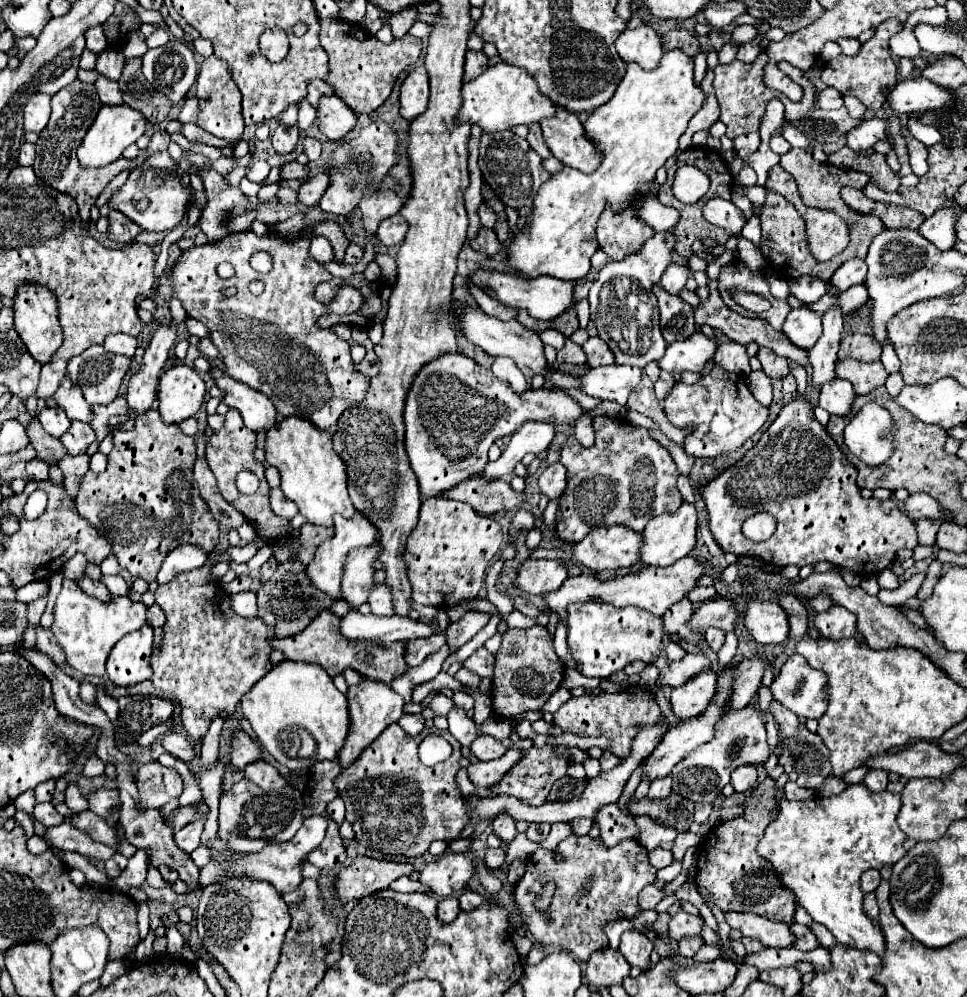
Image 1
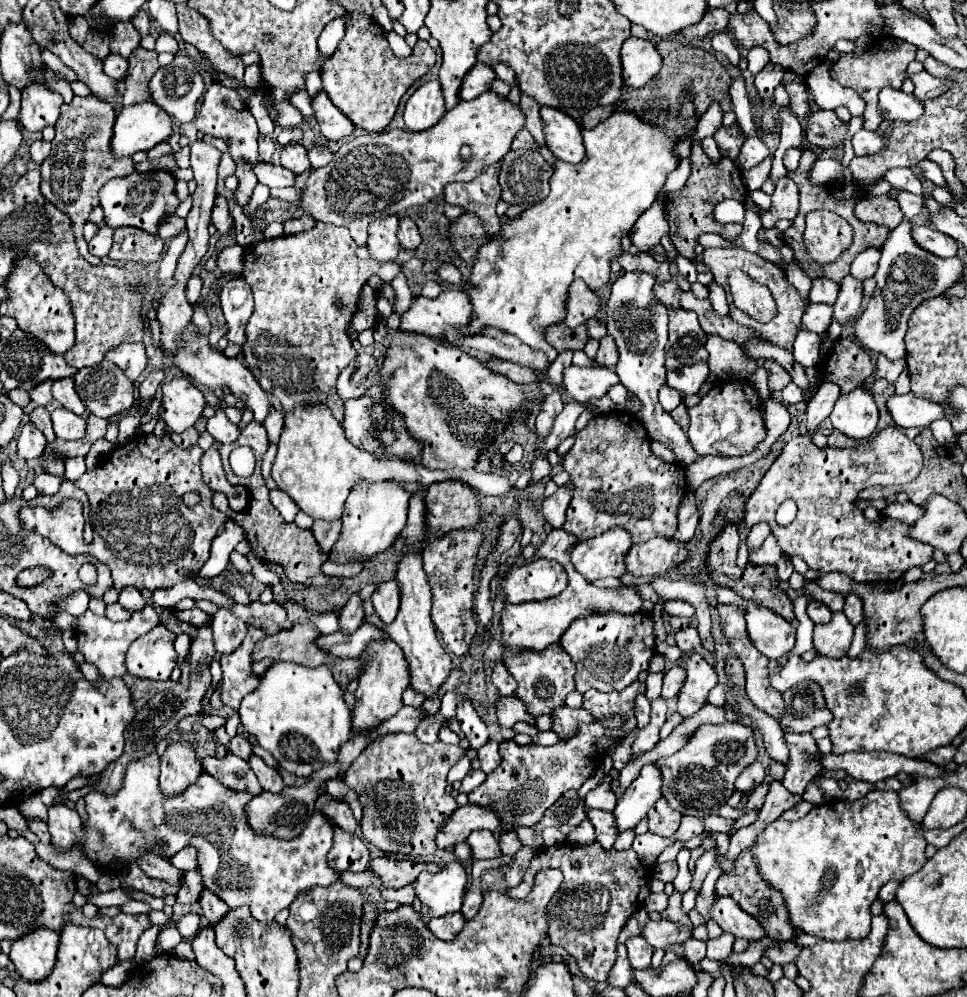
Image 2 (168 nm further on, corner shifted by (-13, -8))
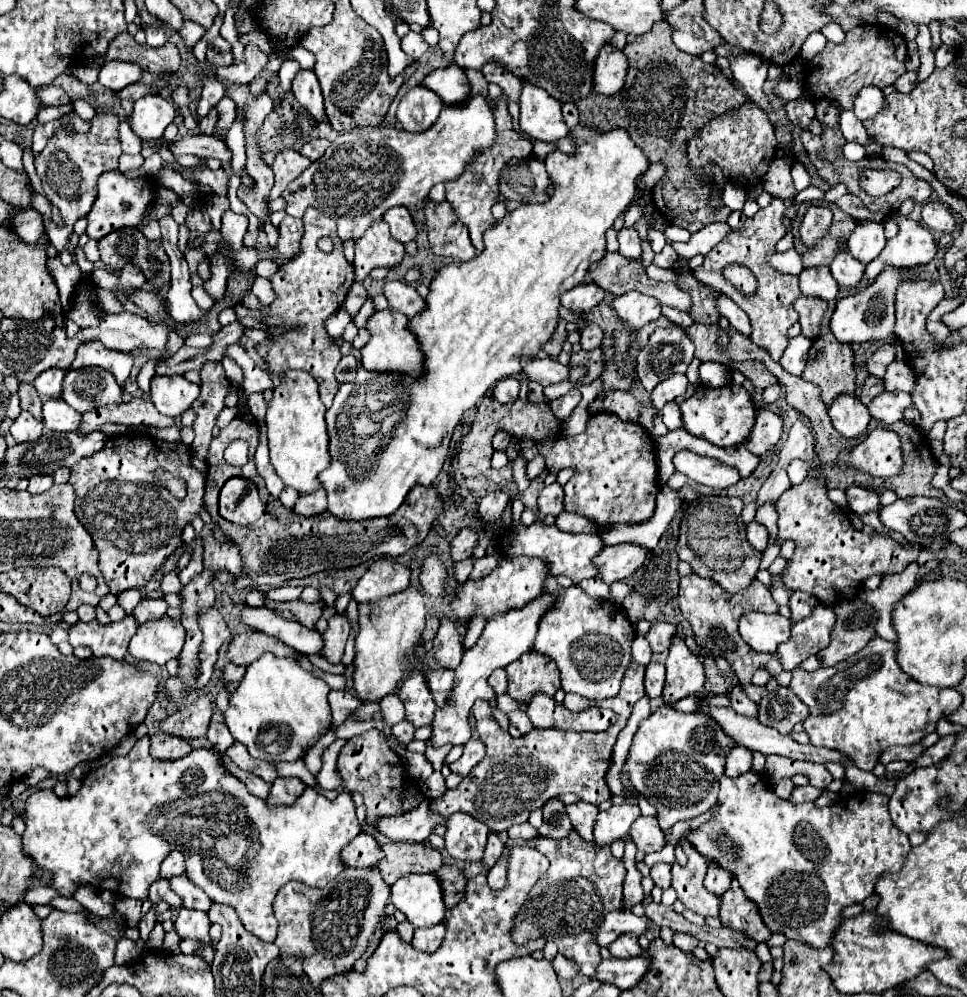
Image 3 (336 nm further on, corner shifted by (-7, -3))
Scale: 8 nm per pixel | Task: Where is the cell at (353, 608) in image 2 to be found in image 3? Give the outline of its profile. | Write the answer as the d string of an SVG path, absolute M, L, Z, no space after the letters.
M336 612L330 620L328 620L328 630L322 634L324 636L324 656L338 664L342 660L344 654L344 644L348 640L350 634L350 622L346 618L344 612Z

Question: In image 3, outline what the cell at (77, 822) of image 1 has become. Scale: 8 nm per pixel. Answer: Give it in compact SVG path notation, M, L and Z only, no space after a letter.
M184 874L182 876L174 876L168 880L172 890L182 898L182 906L184 908L196 908L196 910L208 910L210 908L210 898L198 890L198 886L194 886Z

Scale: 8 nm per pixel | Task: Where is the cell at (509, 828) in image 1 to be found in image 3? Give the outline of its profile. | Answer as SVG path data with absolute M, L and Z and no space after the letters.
M490 832L490 836L488 836L488 846L486 846L486 850L484 850L484 864L486 864L488 868L492 868L494 862L500 858L502 850L504 850L502 838L500 838L498 834Z

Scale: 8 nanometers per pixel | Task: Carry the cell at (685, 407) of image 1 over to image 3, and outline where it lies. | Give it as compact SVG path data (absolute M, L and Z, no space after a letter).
M726 384L722 388L710 388L710 386L698 386L696 392L680 404L684 430L696 438L704 438L716 446L730 448L742 444L754 422L756 422L756 410L750 400L750 394L738 386L738 384Z

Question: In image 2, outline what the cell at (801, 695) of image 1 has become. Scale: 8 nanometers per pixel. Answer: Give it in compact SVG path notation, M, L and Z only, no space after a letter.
M802 681L792 689L782 693L784 713L780 717L780 727L792 733L804 733L818 725L828 725L832 713L826 709L822 691L812 681Z

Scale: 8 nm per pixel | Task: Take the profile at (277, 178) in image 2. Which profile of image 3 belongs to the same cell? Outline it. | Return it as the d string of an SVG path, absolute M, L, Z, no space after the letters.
M204 134L184 136L182 140L174 142L172 152L174 154L196 154L200 158L216 158L220 162L232 162L230 148L222 140L214 136L204 136Z

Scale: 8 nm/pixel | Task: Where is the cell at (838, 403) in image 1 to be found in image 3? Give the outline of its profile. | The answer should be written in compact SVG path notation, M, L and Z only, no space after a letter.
M838 394L838 398L834 398L834 402L828 406L828 416L832 426L844 438L856 438L870 422L870 412L856 394Z

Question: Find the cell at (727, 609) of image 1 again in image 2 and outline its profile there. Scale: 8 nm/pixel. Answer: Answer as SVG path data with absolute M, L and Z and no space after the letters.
M686 627L682 631L676 631L676 647L686 655L692 649L696 649L698 645L702 645L702 639L698 635L698 631L694 627Z

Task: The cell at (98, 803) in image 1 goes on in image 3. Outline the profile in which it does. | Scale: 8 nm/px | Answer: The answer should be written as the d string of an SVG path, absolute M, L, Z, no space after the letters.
M150 736L138 738L130 754L110 758L108 764L88 774L76 796L58 798L52 790L32 792L26 800L24 816L24 854L40 868L52 872L52 888L62 896L72 898L78 884L90 884L118 896L146 900L148 886L158 880L162 860L172 850L180 850L186 856L186 876L190 882L202 888L212 902L232 906L244 928L262 942L274 942L276 938L278 922L272 914L272 904L278 890L290 880L324 888L344 868L340 850L360 832L348 792L340 792L330 800L318 790L306 788L294 806L268 808L262 798L246 790L244 782L220 766L218 750L200 748L180 760L160 762L150 756Z

